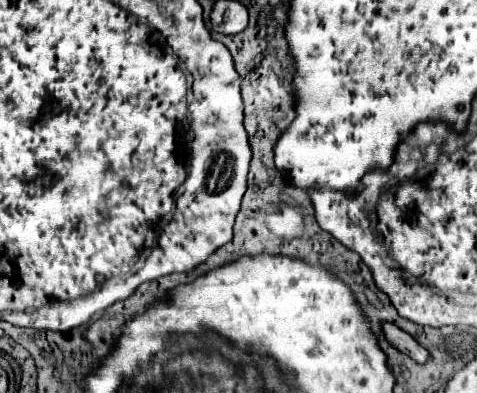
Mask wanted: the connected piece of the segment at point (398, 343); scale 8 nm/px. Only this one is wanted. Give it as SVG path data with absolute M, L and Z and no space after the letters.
M382 322L382 332L384 332L386 340L388 340L396 350L400 350L402 354L410 356L412 360L416 360L416 362L426 362L426 360L430 358L428 352L426 352L410 334L402 332L398 326L394 326L394 324L390 324L390 322Z

